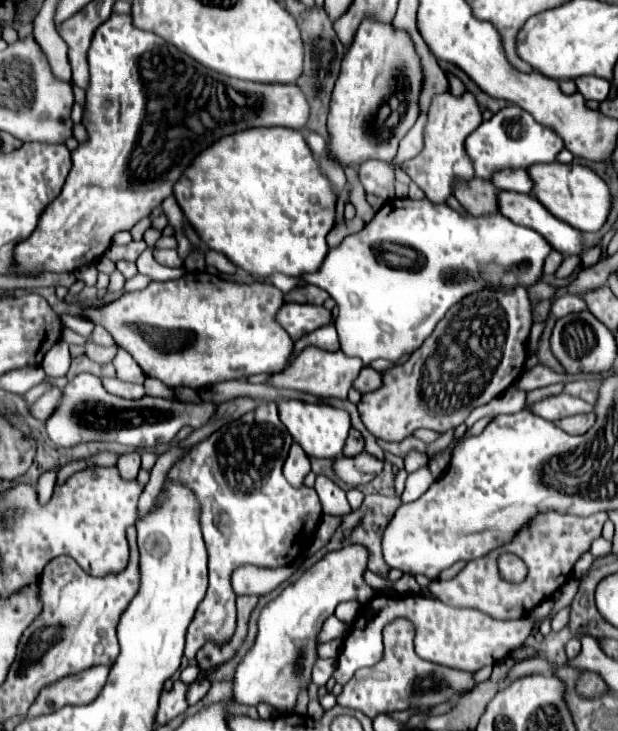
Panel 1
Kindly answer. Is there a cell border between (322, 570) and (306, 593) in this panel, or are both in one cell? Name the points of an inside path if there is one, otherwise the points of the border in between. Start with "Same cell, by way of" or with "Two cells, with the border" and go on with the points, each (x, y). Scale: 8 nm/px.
Same cell, by way of (314, 582)

